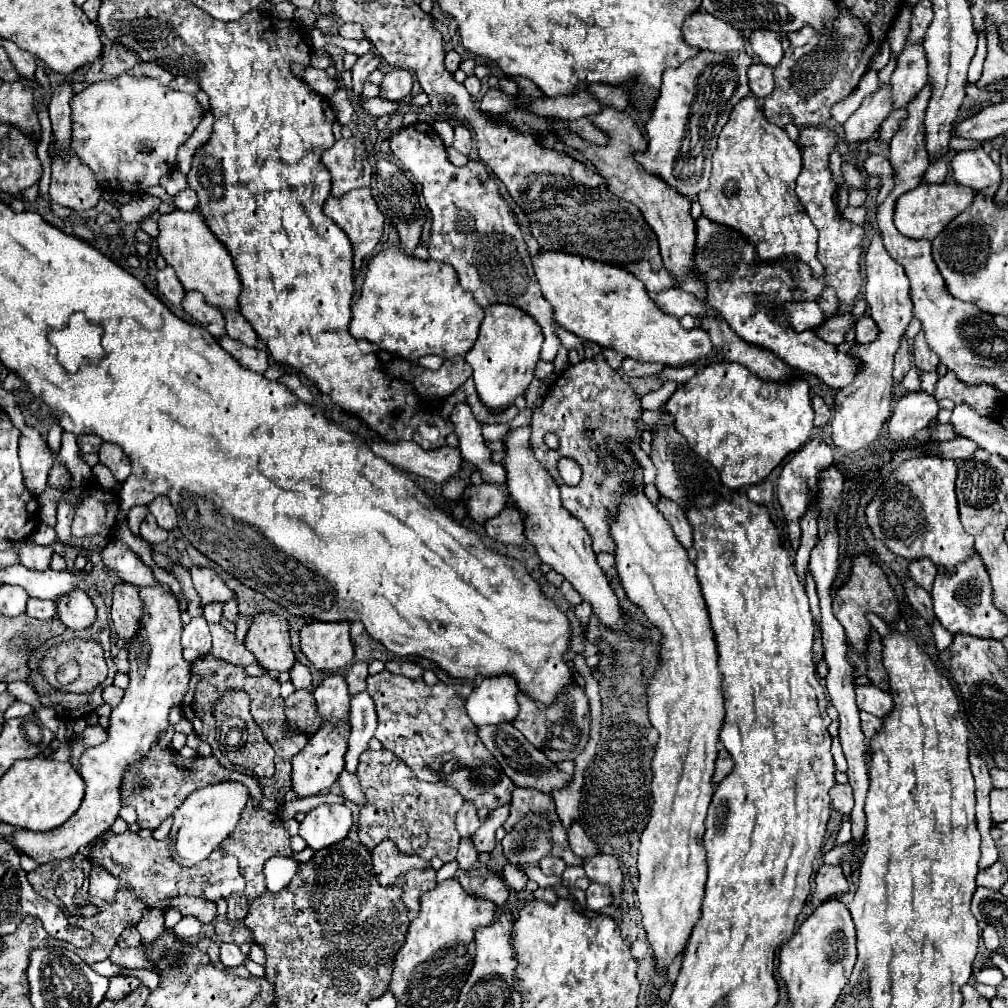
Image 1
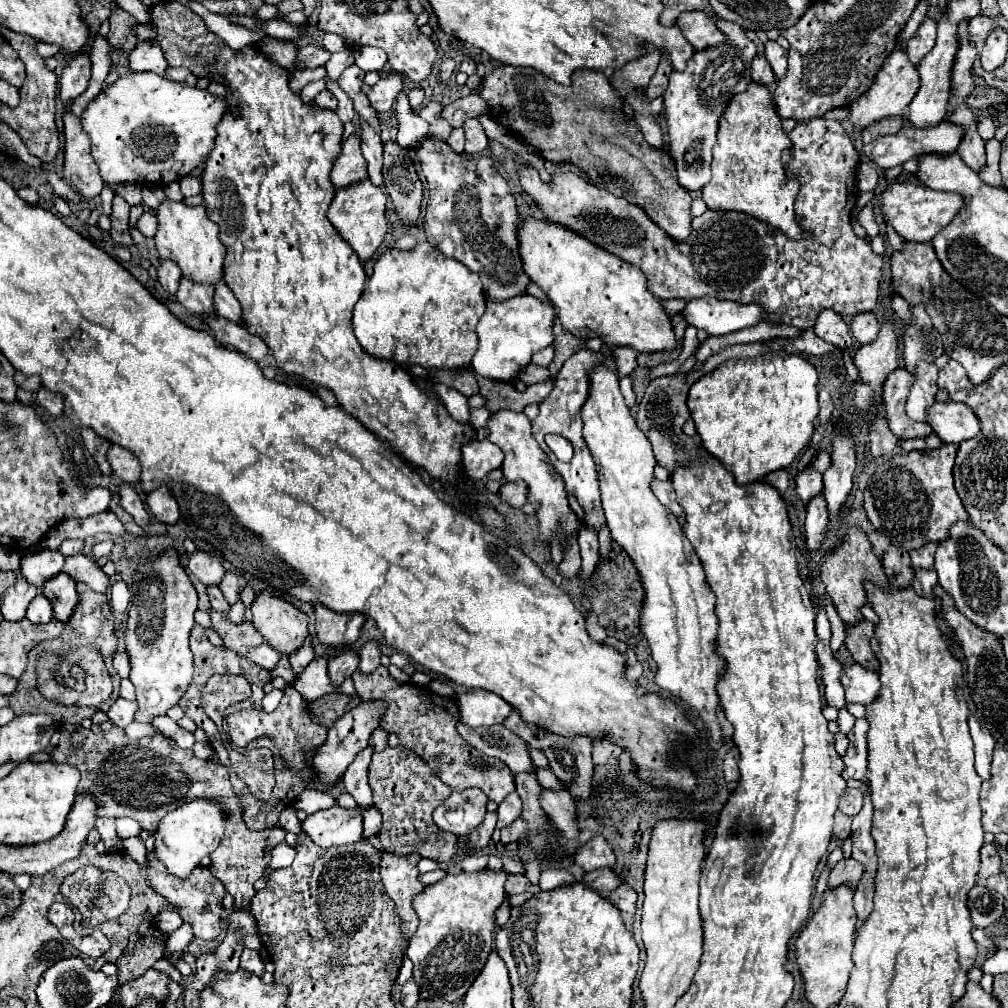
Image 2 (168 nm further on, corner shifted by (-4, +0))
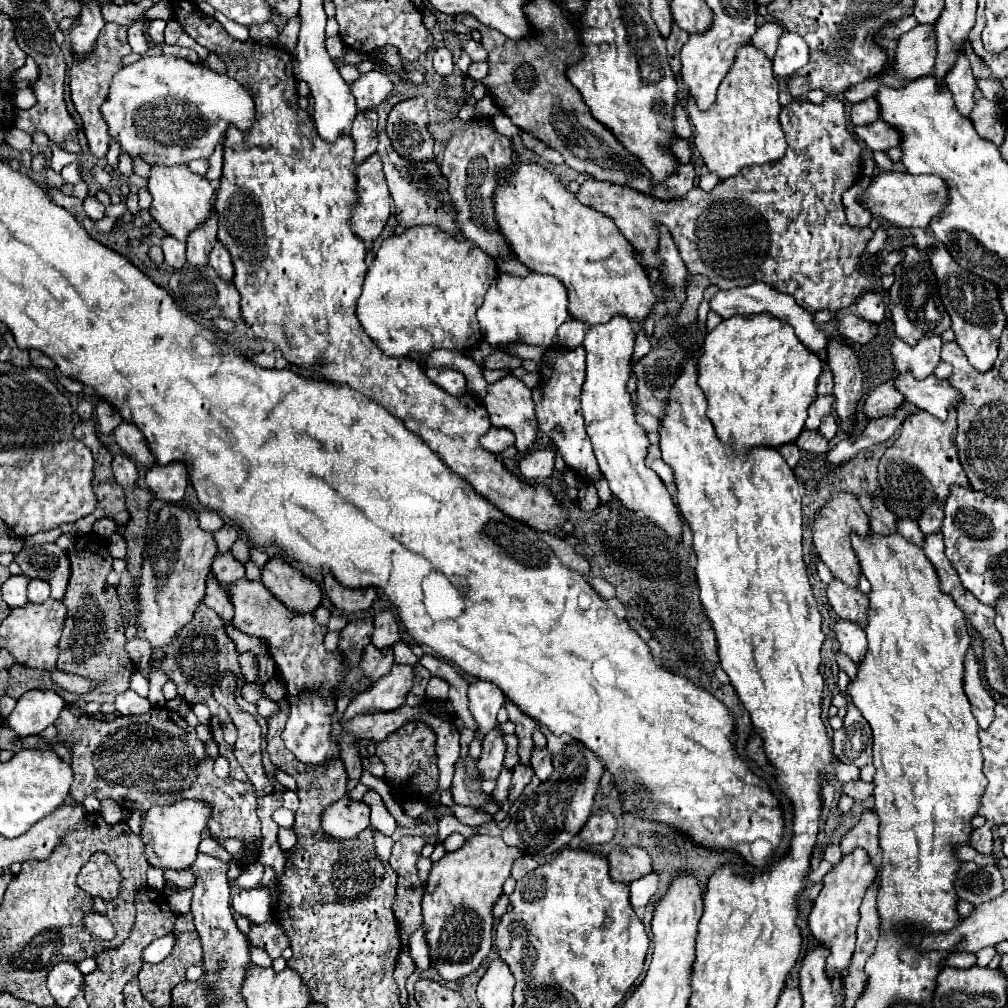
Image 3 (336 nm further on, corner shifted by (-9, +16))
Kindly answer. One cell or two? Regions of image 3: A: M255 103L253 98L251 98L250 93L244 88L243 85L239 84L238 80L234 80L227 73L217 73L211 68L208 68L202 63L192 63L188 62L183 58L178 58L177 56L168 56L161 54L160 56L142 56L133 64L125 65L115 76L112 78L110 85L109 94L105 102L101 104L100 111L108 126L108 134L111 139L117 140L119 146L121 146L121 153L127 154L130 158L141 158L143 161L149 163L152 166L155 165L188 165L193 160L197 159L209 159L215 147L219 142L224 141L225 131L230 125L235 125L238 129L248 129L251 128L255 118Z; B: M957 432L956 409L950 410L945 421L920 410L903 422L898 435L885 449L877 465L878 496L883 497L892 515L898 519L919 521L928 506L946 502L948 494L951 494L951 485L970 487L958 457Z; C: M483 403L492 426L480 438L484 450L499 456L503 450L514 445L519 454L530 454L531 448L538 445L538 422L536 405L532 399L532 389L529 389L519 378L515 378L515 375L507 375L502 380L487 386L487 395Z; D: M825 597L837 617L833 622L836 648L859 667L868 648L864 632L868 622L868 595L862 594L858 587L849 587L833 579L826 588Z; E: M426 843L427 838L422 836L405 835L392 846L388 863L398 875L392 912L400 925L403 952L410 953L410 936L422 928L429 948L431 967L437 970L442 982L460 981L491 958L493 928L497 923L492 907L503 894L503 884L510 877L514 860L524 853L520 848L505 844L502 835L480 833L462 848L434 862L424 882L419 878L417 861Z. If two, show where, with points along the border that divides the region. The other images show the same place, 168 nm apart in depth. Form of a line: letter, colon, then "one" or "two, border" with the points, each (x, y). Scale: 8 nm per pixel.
A: one
B: one
C: two, border (492, 427), (503, 427), (509, 430), (514, 435), (514, 444)
D: two, border (837, 618), (855, 622), (864, 630)
E: two, border (425, 882), (421, 899), (422, 919), (420, 927)

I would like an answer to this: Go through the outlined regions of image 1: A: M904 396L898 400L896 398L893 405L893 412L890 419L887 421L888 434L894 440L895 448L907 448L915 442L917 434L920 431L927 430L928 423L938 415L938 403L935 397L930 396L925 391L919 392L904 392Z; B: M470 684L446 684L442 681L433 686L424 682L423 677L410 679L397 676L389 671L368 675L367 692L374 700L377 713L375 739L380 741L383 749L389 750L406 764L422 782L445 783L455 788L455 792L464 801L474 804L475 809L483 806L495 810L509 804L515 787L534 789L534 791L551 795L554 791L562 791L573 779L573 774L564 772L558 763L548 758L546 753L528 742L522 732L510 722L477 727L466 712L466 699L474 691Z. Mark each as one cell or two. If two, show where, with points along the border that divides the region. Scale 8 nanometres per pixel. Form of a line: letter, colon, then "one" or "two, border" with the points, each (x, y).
A: one
B: two, border (478, 727), (477, 734), (479, 739), (497, 760), (505, 775), (515, 786)

